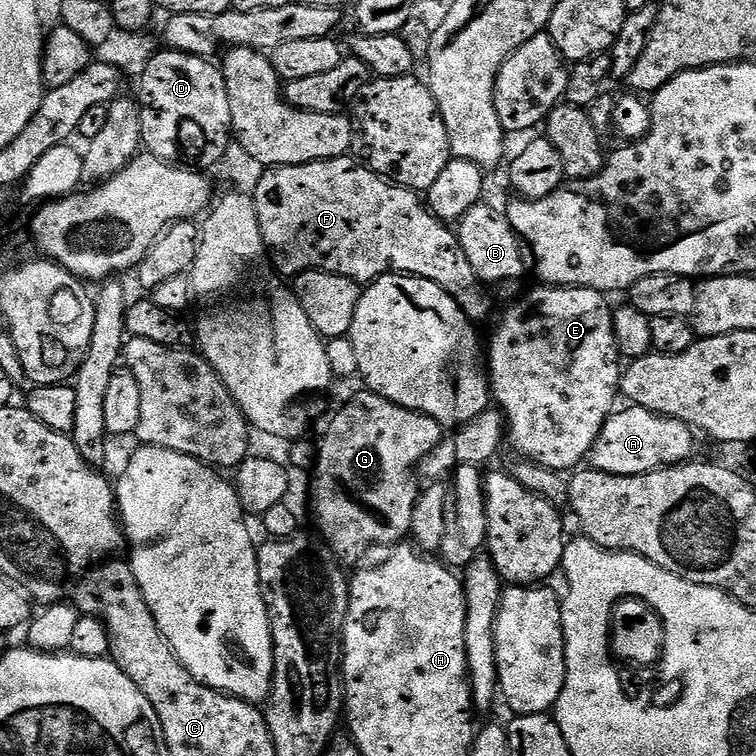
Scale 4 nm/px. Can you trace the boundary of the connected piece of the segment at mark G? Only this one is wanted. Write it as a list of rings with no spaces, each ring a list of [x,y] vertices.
[[[360,390],[360,393],[353,398],[352,404],[346,405],[345,408],[329,422],[328,433],[325,434],[324,441],[320,444],[320,461],[316,464],[316,472],[314,470],[314,516],[316,512],[316,520],[320,523],[321,533],[319,532],[319,535],[323,537],[341,564],[345,566],[358,564],[356,566],[360,566],[365,562],[388,560],[393,554],[393,549],[403,545],[405,541],[409,539],[412,530],[414,510],[416,509],[416,501],[420,499],[422,493],[421,486],[416,485],[416,480],[418,481],[418,469],[421,462],[435,451],[445,435],[445,429],[434,418],[421,416],[419,412],[406,410],[402,406],[398,406],[394,402],[390,402],[386,398],[382,398],[378,394],[367,390]]]

